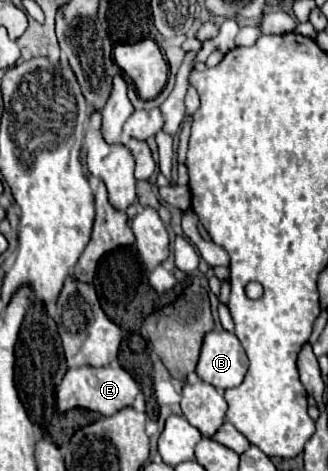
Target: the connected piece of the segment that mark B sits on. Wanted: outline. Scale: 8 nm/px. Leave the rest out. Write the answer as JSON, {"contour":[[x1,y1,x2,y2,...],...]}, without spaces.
{"contour":[[211,331,205,335,199,365,195,369,201,381,213,385,219,391,227,391,241,385,247,367,247,355,235,333]]}

